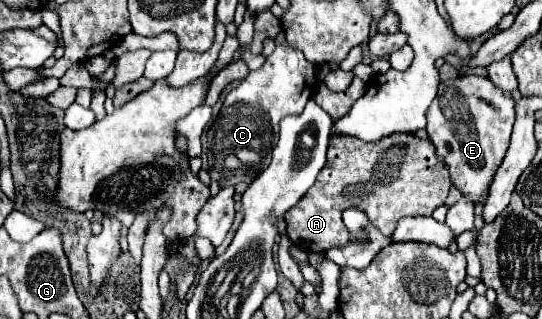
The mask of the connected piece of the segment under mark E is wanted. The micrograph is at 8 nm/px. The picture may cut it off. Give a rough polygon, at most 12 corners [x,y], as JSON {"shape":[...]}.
{"shape":[[485,76],[439,84],[429,140],[477,202],[507,152],[515,102]]}

